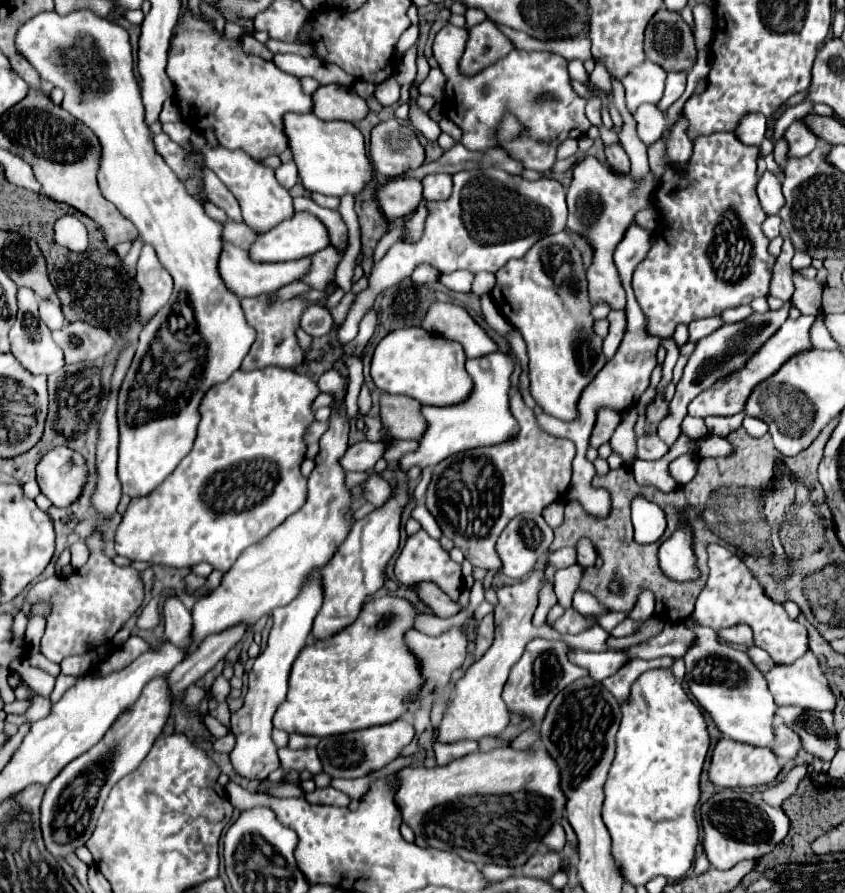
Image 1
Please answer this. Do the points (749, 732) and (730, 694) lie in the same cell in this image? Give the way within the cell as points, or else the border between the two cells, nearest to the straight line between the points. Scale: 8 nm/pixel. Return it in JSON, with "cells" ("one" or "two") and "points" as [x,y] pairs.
{"cells":"one","points":[[743,711]]}

